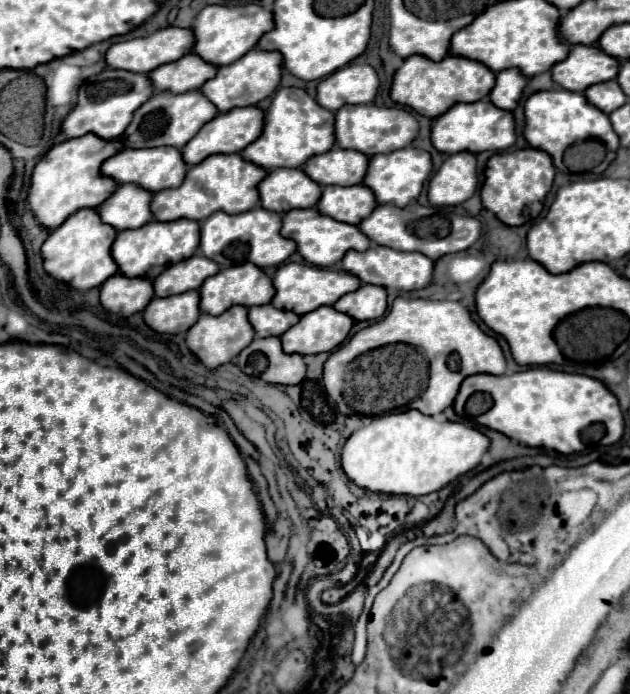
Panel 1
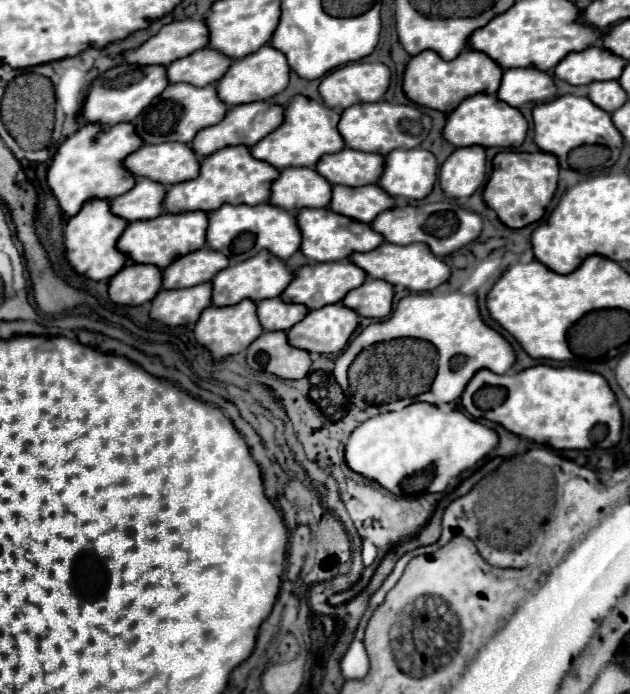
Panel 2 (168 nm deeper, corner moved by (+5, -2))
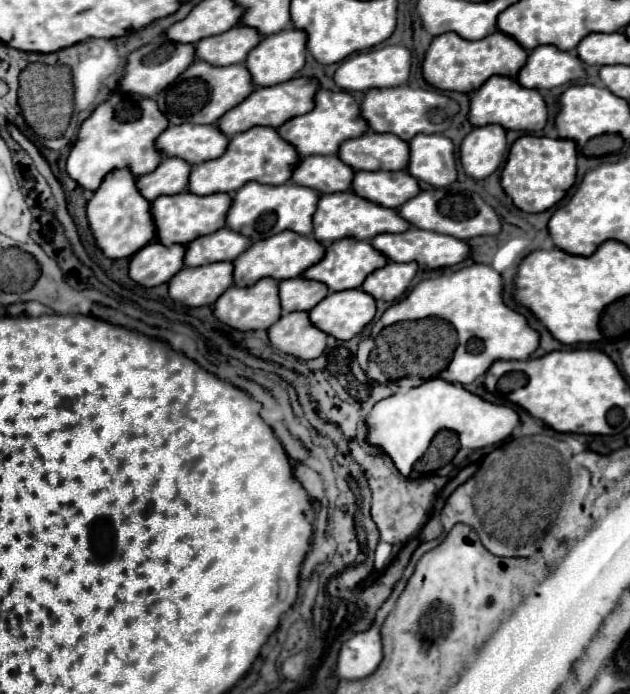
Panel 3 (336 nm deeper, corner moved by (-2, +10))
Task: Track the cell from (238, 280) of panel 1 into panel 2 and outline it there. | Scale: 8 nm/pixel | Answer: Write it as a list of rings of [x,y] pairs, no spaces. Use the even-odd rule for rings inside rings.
[[[261,252],[245,262],[227,266],[225,270],[217,272],[217,276],[211,280],[211,284],[213,284],[211,300],[213,300],[213,306],[233,306],[245,298],[249,298],[253,302],[277,298],[287,288],[291,278],[293,278],[293,274],[287,270],[287,266],[279,258],[271,256],[269,252]]]

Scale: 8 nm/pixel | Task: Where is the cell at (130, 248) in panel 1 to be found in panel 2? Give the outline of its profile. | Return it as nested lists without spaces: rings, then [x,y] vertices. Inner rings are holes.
[[[185,212],[185,214],[161,214],[153,220],[139,220],[127,224],[125,232],[117,242],[117,250],[125,254],[133,264],[153,264],[159,270],[167,268],[177,256],[185,256],[205,246],[205,212]]]

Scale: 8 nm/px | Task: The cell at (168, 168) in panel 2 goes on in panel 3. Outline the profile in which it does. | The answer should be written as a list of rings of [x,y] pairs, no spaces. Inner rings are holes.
[[[180,124],[164,130],[156,146],[166,156],[178,156],[190,164],[200,164],[222,156],[224,148],[228,148],[228,136],[224,136],[216,124]]]

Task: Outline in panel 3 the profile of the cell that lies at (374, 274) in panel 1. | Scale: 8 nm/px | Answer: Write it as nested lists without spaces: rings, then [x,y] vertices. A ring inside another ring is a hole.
[[[410,228],[402,234],[380,234],[372,240],[374,248],[380,250],[384,256],[388,256],[394,262],[418,262],[424,270],[436,270],[460,264],[470,256],[470,246],[464,240],[456,240],[454,236],[422,230],[422,228]]]

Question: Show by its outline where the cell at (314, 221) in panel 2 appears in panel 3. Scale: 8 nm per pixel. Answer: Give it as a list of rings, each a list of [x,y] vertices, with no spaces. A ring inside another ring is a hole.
[[[336,192],[336,194],[322,194],[318,202],[318,210],[314,214],[314,238],[320,242],[336,242],[342,238],[358,238],[358,240],[372,240],[384,232],[406,232],[410,224],[398,214],[394,208],[384,208],[374,204],[358,194],[350,192]]]

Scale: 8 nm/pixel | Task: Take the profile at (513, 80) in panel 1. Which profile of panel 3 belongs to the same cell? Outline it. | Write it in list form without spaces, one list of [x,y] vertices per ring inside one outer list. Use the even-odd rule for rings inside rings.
[[[538,46],[530,52],[518,82],[526,88],[556,88],[574,80],[584,80],[586,70],[576,52],[564,52],[556,46]]]

